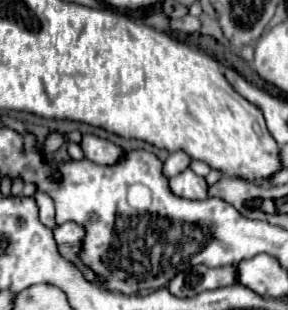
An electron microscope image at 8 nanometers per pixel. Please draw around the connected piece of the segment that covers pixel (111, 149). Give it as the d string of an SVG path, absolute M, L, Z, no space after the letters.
M83 135L81 147L83 147L87 159L93 163L99 163L99 165L115 165L125 155L125 151L119 145L107 141L107 139L99 139L95 135Z

